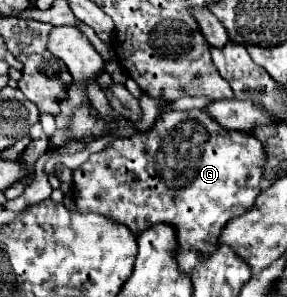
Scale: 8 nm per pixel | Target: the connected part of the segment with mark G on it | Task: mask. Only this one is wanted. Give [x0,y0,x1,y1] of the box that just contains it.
[72,110,264,272]

